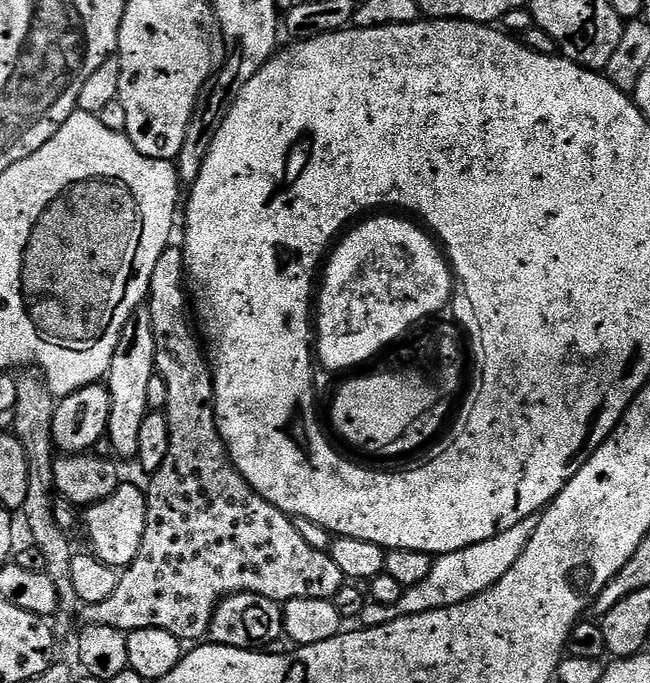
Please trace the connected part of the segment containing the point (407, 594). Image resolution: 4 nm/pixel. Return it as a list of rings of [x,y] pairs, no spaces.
[[[539,515],[530,518],[522,518],[518,526],[498,534],[494,538],[486,538],[486,542],[478,542],[474,546],[466,546],[457,552],[447,552],[445,556],[437,556],[433,559],[430,574],[425,581],[418,582],[418,586],[405,588],[402,598],[392,608],[381,604],[365,603],[362,614],[358,620],[363,627],[377,628],[391,620],[397,620],[399,616],[413,616],[414,614],[426,614],[430,610],[442,610],[446,606],[458,606],[458,602],[466,602],[482,590],[490,590],[518,558],[522,558],[522,550],[534,538],[534,530],[538,530]]]

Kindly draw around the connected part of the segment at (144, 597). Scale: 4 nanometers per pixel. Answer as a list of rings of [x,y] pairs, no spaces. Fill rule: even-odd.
[[[170,246],[162,250],[154,265],[154,274],[150,274],[146,306],[154,326],[156,375],[166,382],[166,390],[170,394],[166,397],[164,407],[170,422],[170,450],[162,466],[151,473],[149,480],[152,481],[146,484],[146,535],[142,537],[142,550],[138,550],[138,558],[134,558],[132,565],[119,573],[114,594],[110,594],[106,602],[83,605],[83,623],[114,626],[114,630],[127,633],[151,628],[166,630],[182,642],[200,642],[207,637],[208,627],[220,601],[238,592],[253,592],[281,606],[298,598],[332,601],[346,583],[332,555],[310,546],[295,529],[293,517],[287,516],[278,510],[278,506],[266,502],[266,498],[257,494],[254,486],[242,478],[222,442],[216,421],[212,365],[208,363],[201,337],[190,319],[183,247]]]

